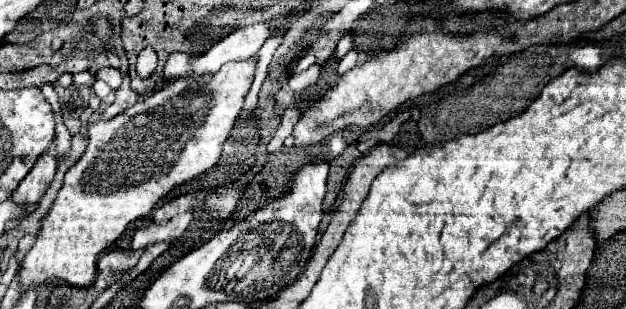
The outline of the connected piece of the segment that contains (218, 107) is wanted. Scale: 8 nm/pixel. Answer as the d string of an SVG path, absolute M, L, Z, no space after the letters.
M246 59L224 65L218 73L210 73L210 77L174 81L174 85L158 91L154 97L150 97L150 101L138 101L118 117L106 123L90 125L86 153L76 165L68 169L52 209L42 219L42 229L34 241L34 247L24 257L20 271L22 289L44 283L50 277L66 279L74 287L88 287L96 277L98 255L124 233L128 223L146 217L174 185L186 183L192 177L206 173L218 161L222 145L228 139L244 105L244 97L254 81L254 69L256 59Z

